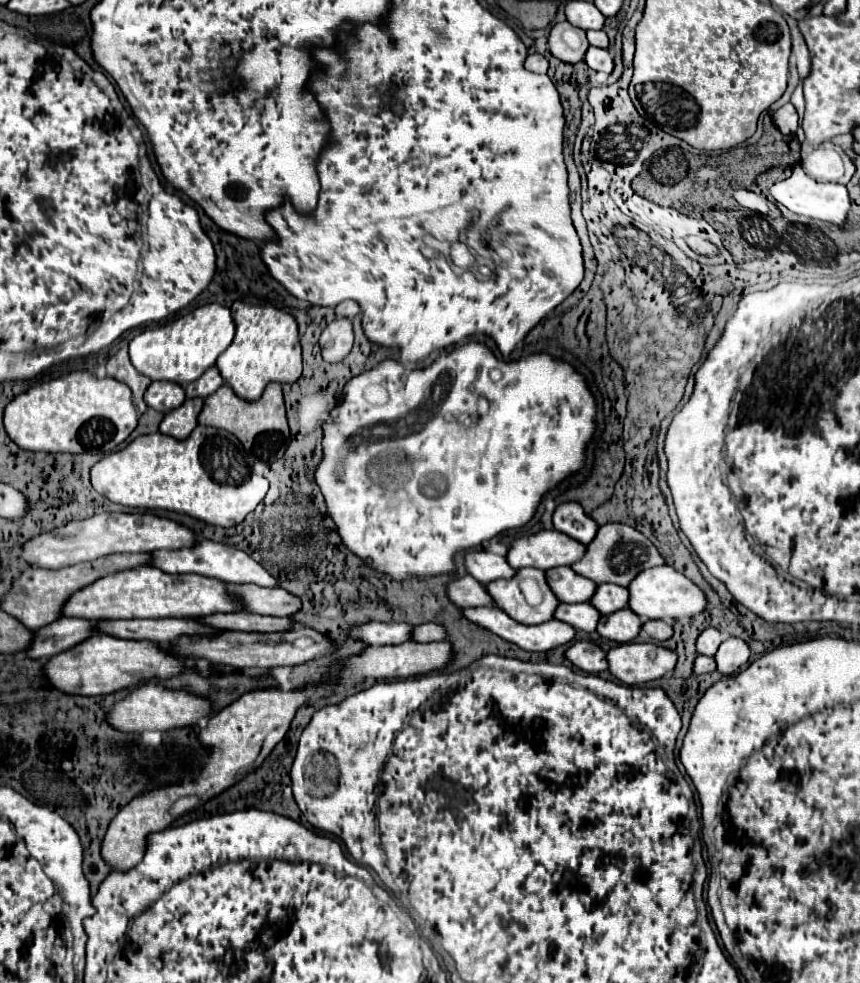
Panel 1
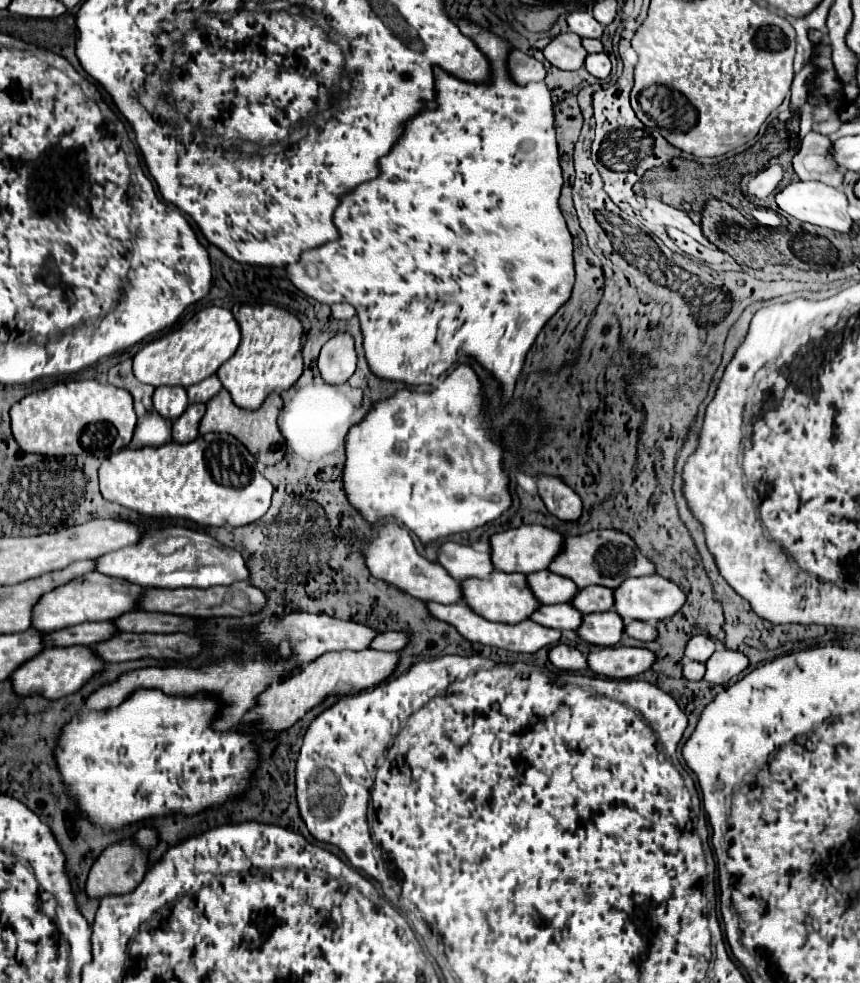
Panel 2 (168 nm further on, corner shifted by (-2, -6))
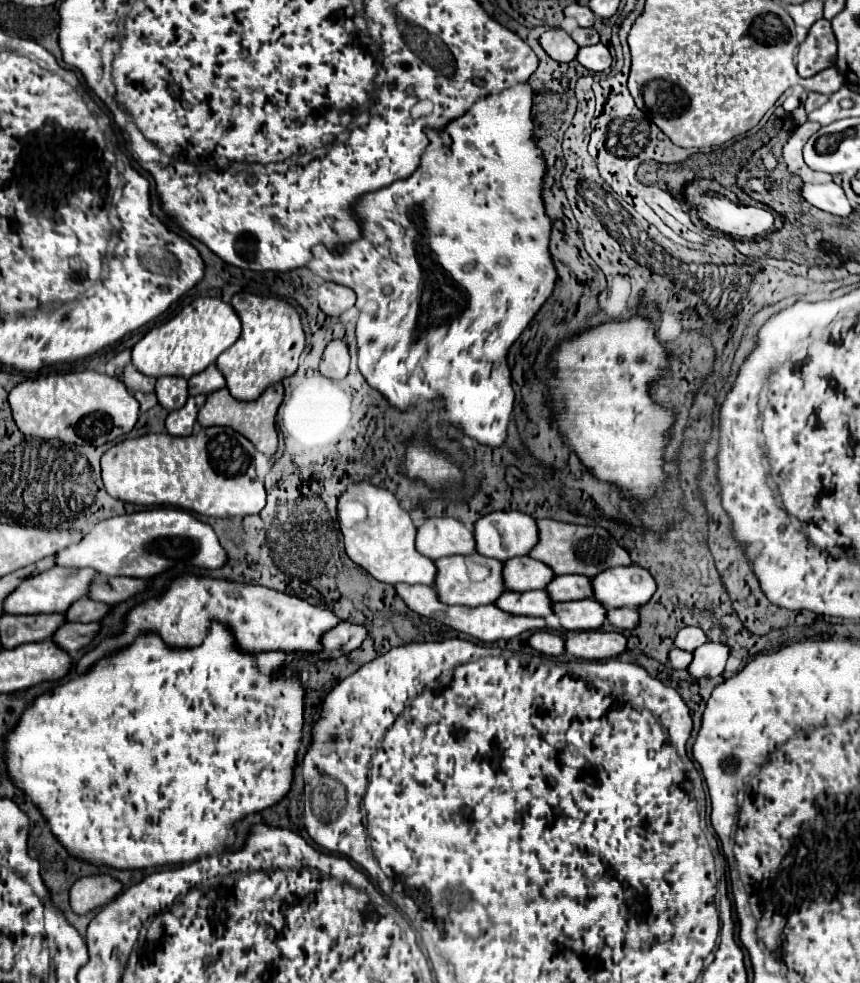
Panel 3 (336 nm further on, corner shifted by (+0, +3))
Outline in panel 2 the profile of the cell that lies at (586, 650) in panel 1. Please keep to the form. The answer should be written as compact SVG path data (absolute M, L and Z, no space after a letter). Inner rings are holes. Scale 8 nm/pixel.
M556 645L550 651L550 661L564 671L584 671L588 669L588 659L582 651L568 645Z

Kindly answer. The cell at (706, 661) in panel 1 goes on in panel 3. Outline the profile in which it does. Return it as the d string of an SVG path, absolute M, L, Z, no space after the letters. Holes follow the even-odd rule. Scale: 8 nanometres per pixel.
M672 648L670 654L668 654L668 660L670 660L670 666L672 666L672 668L686 668L688 662L692 660L692 656L690 656L688 652L684 652L684 650Z

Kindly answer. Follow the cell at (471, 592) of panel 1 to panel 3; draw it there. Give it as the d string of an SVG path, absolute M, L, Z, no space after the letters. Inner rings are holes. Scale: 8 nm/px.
M366 480L350 482L338 500L338 524L344 534L346 554L350 556L350 560L364 568L376 580L386 584L408 582L426 586L434 582L436 566L430 558L424 558L416 550L416 528L408 512L402 510L390 490Z

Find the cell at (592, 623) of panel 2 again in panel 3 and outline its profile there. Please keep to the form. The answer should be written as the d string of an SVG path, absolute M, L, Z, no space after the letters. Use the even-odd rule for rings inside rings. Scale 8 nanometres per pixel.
M594 598L574 602L554 602L552 612L560 618L564 630L596 630L604 622L606 608Z

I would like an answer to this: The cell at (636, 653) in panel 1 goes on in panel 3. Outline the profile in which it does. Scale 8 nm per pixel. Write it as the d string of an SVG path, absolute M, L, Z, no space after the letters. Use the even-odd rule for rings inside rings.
M582 630L564 640L568 654L584 660L606 660L620 656L626 648L626 638L618 632L594 632Z

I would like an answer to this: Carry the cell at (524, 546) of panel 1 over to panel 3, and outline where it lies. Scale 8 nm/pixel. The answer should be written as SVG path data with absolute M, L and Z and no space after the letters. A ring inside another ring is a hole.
M490 512L474 524L476 552L500 562L526 556L536 542L536 520L524 512Z

